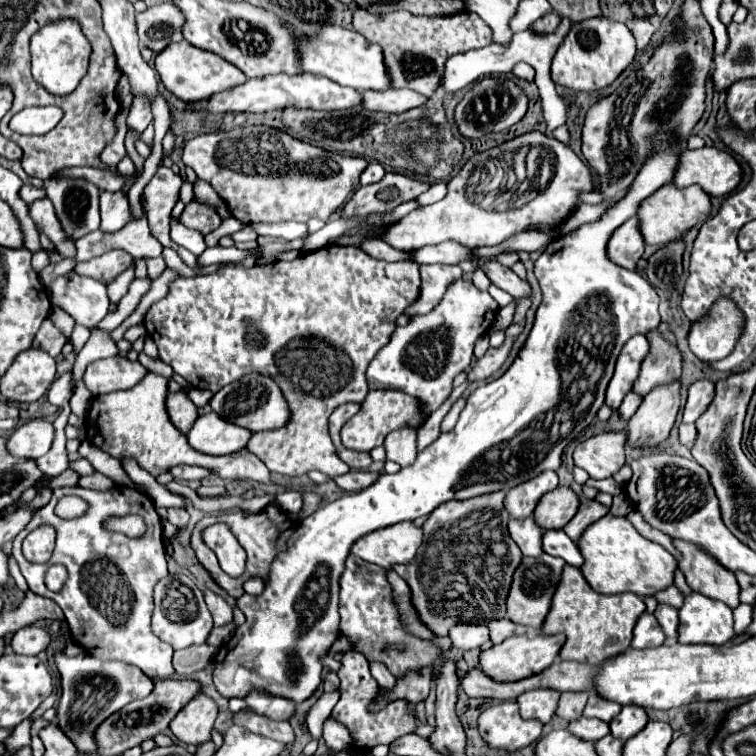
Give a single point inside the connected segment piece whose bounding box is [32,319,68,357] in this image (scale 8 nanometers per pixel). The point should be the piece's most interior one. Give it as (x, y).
(50, 339)

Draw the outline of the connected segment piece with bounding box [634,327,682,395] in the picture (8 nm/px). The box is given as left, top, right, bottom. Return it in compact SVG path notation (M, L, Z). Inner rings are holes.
M656 327L648 335L650 351L640 365L640 375L634 381L634 391L646 395L654 385L674 381L682 373L682 353Z

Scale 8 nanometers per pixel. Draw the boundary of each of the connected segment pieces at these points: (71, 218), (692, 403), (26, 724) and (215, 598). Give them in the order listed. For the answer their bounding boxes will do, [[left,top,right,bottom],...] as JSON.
[[44,179,100,241],[682,379,714,423],[6,717,34,749],[204,589,232,625]]

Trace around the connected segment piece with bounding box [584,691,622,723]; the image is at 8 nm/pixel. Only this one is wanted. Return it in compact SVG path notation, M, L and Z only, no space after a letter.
M590 691L588 703L584 707L584 717L596 717L602 719L606 723L610 723L618 713L620 713L620 705L614 701L606 701L604 697L600 697L596 691Z

